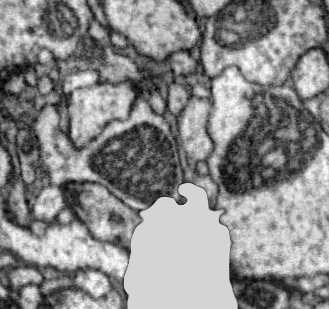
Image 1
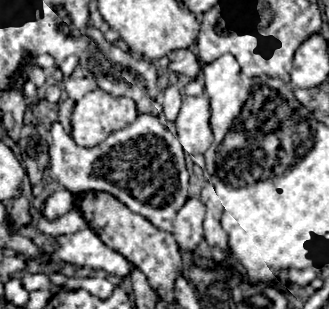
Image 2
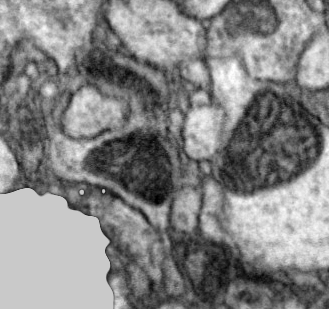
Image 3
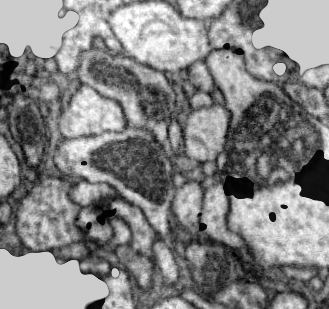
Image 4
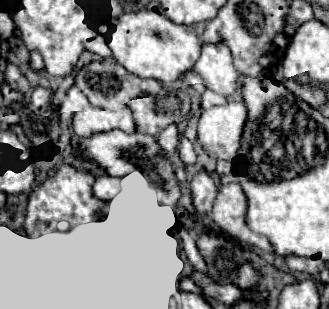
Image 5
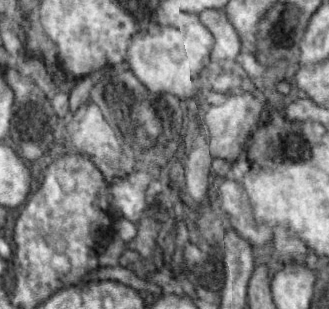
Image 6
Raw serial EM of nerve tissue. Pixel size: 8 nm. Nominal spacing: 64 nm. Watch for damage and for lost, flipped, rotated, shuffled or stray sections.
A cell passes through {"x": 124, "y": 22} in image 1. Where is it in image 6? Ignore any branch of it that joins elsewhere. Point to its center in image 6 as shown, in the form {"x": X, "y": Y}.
{"x": 175, "y": 63}

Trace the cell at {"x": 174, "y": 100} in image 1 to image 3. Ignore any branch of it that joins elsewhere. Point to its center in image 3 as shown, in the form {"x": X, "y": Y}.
{"x": 175, "y": 128}

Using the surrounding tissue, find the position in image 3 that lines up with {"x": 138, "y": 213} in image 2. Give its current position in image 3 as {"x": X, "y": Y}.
{"x": 133, "y": 207}

